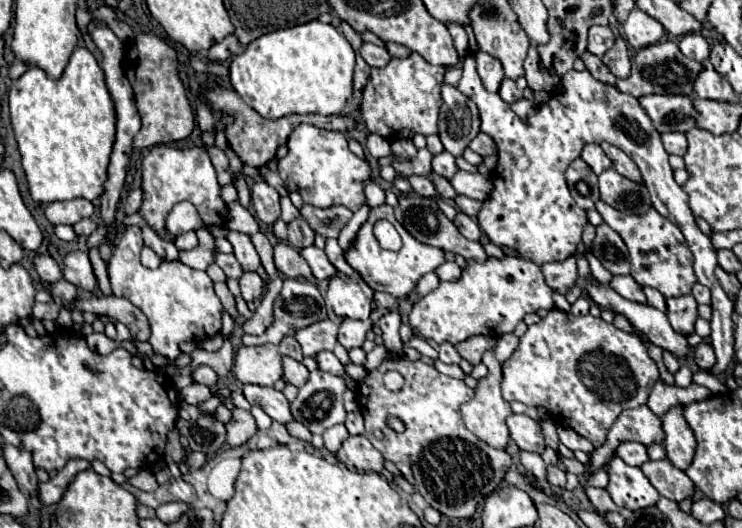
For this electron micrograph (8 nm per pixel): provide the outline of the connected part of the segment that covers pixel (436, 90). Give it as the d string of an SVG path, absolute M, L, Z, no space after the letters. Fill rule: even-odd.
M412 53L406 59L392 59L382 69L372 69L368 83L362 89L362 103L360 103L360 119L364 121L364 127L368 129L368 133L376 133L390 143L396 139L402 139L402 137L412 139L416 133L422 133L422 135L438 133L438 113L440 113L440 105L442 105L440 87L444 81L444 73L446 73L444 67L430 65L418 53Z

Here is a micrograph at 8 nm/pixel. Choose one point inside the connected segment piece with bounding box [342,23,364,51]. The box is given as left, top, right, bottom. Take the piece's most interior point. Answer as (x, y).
(354, 39)

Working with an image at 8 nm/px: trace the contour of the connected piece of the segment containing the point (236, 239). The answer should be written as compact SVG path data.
M230 231L228 233L228 241L232 243L234 255L240 261L244 271L256 271L260 267L260 257L258 257L258 253L256 253L256 249L254 249L254 245L252 245L248 235Z

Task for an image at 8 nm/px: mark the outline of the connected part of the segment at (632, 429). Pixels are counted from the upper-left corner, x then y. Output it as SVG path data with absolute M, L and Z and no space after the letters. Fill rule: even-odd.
M646 405L622 411L608 433L606 443L592 453L592 471L602 467L622 441L638 441L642 445L650 445L654 441L662 443L664 431L660 419Z

